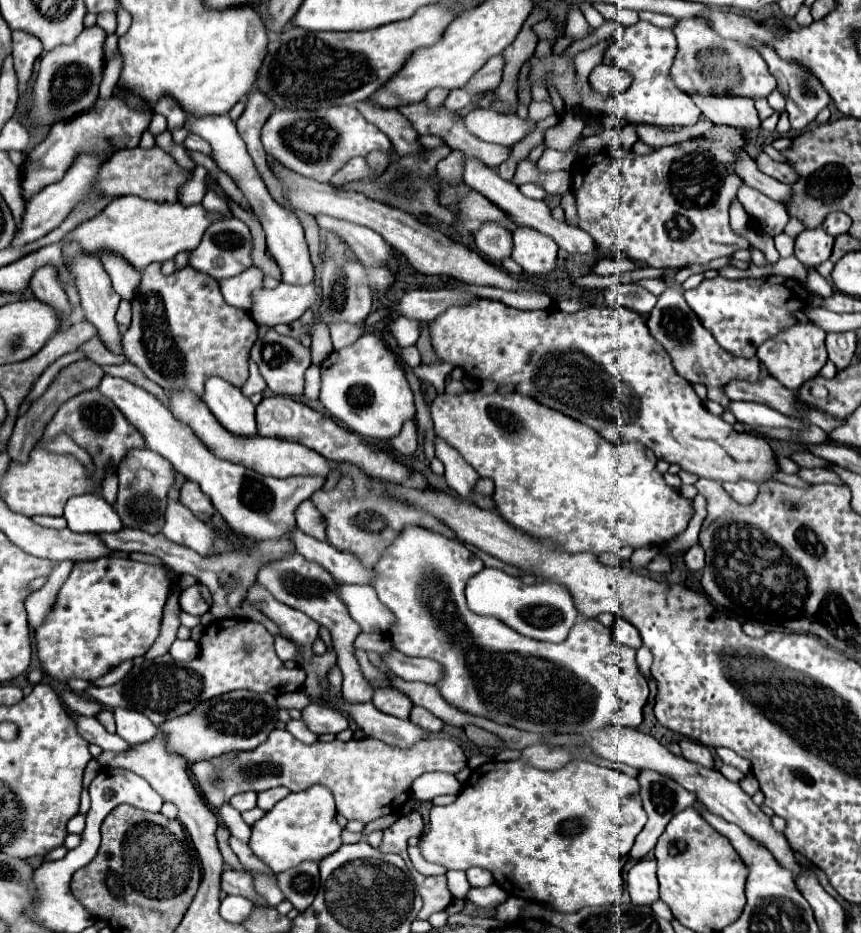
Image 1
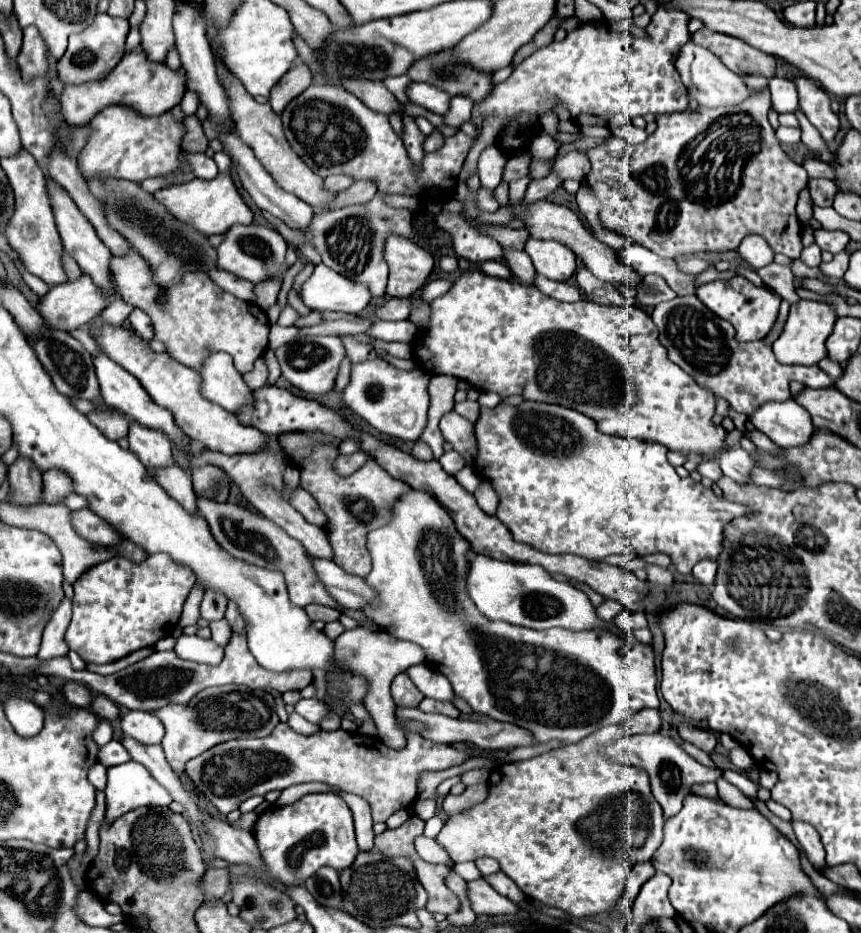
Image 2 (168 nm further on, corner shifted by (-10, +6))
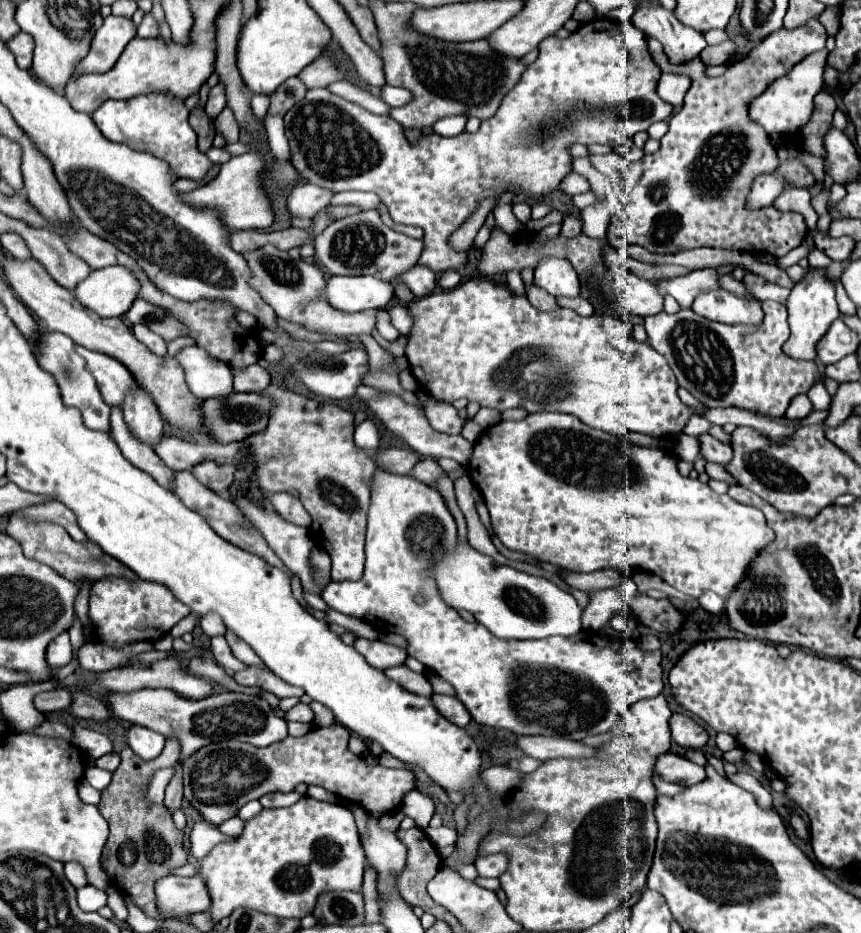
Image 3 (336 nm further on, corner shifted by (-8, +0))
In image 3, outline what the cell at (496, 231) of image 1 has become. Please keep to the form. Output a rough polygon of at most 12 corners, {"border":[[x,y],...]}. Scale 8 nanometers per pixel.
{"border":[[534,283],[526,285],[528,301],[540,311],[558,307],[556,299]]}

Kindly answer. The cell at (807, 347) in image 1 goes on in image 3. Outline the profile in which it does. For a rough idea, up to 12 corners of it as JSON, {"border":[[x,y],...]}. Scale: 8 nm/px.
{"border":[[810,267],[786,309],[784,353],[814,361],[840,317],[826,269]]}

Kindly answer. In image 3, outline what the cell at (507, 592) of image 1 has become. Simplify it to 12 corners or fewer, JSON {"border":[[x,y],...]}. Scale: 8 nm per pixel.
{"border":[[458,543],[442,599],[502,639],[572,637],[582,607],[546,577]]}

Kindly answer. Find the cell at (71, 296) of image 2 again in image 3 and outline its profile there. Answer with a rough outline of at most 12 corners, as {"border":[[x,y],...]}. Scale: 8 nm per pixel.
{"border":[[128,269],[92,271],[72,297],[98,317],[122,317],[138,287]]}

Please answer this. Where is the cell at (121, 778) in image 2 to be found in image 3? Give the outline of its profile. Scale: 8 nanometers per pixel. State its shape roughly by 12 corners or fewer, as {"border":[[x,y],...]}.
{"border":[[172,767],[158,769],[144,789],[144,799],[164,805]]}

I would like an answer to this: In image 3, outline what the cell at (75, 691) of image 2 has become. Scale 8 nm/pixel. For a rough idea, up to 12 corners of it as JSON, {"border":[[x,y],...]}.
{"border":[[62,687],[38,693],[34,705],[42,713],[68,709],[72,693]]}

